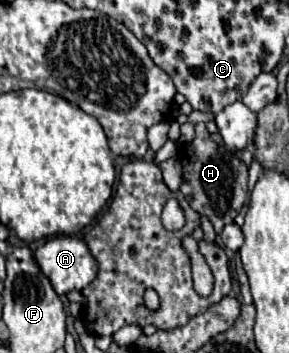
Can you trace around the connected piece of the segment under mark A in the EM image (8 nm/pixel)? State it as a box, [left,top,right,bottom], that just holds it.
[36,235,98,295]

